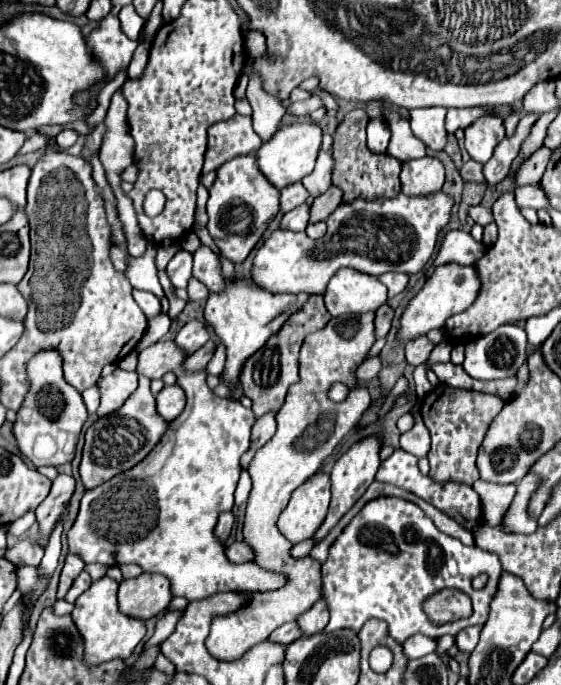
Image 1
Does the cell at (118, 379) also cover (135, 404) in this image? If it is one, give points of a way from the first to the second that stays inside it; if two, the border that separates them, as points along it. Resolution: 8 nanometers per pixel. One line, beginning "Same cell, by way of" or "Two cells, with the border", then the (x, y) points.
Two cells, with the border (99, 416), (109, 415), (112, 411), (120, 408), (121, 404), (124, 404), (124, 401), (137, 389), (139, 376)

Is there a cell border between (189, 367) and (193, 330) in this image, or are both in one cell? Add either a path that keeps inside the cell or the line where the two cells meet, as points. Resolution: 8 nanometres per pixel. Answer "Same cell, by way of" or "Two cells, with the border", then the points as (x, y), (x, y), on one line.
Two cells, with the border (188, 355), (195, 353), (196, 351), (199, 351), (200, 347), (203, 347), (209, 340), (214, 339)

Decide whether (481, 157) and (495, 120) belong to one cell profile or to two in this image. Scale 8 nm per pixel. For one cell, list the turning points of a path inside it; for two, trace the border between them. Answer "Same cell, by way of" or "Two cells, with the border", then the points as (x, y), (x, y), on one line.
Same cell, by way of (488, 138)

